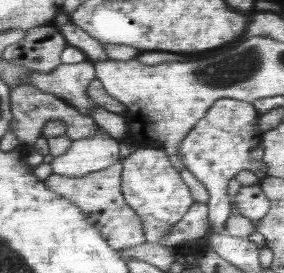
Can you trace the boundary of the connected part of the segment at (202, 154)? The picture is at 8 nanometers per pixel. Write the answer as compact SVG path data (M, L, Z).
M233 98L217 100L178 146L178 151L180 151L178 155L183 165L204 184L209 192L209 199L206 202L209 220L208 234L222 233L226 230L226 220L230 216L231 208L231 197L226 190L240 172L254 173L262 184L268 178L265 162L262 159L255 161L250 156L252 150L262 143L263 134L260 134L260 129L258 129L259 118L253 103Z

